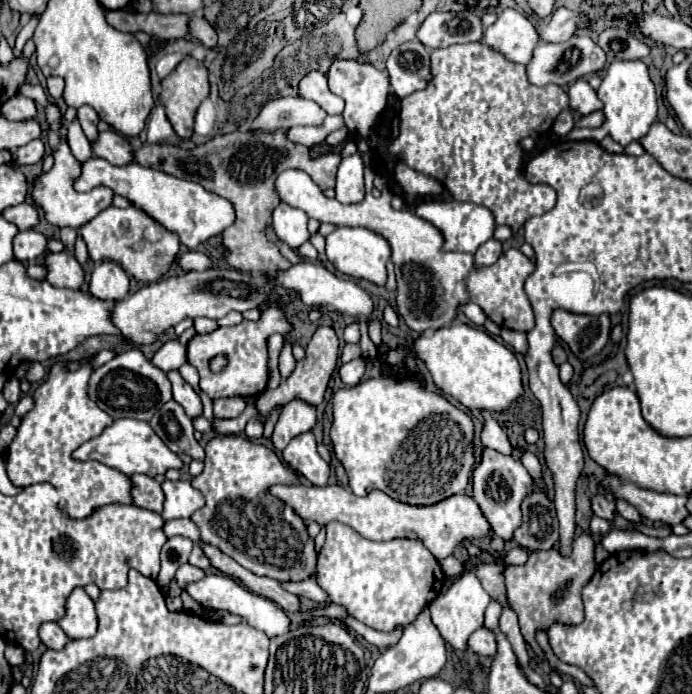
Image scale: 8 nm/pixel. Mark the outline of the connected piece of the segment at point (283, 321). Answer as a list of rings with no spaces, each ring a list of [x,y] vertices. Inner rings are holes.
[[[266,306],[260,314],[260,320],[250,322],[242,320],[240,324],[232,328],[216,328],[210,334],[196,334],[188,342],[188,362],[198,370],[200,374],[200,388],[206,392],[212,400],[216,398],[226,398],[226,396],[256,396],[266,388],[268,382],[268,354],[266,354],[266,342],[272,334],[290,334],[292,324],[286,318],[282,306]],[[216,354],[226,354],[228,356],[228,366],[222,370],[222,374],[212,374],[208,368],[208,360]]]

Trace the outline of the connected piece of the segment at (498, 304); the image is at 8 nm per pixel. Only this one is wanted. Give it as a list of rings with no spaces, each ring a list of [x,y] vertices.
[[[516,248],[506,250],[492,266],[474,270],[466,280],[468,296],[474,304],[478,304],[486,316],[496,322],[500,328],[512,328],[520,332],[530,332],[534,326],[534,314],[530,300],[524,292],[524,280],[534,272],[534,264]]]

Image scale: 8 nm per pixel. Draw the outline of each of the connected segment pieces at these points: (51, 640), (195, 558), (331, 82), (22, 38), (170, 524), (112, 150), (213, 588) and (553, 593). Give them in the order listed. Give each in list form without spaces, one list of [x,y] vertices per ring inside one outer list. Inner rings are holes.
[[[48,622],[48,624],[42,624],[40,626],[40,640],[50,648],[50,650],[62,650],[70,638],[62,632],[62,628],[54,622]]]
[[[194,546],[194,548],[192,548],[190,564],[192,564],[192,566],[198,566],[198,568],[202,568],[202,570],[208,570],[208,568],[210,568],[210,562],[208,562],[208,558],[204,556],[204,552],[200,550],[200,546]]]
[[[334,60],[328,70],[328,88],[346,102],[344,108],[344,122],[350,132],[368,138],[378,114],[384,110],[388,100],[388,74],[374,68],[370,62],[358,60]]]
[[[32,16],[32,18],[30,18],[30,22],[28,22],[20,32],[18,32],[14,54],[22,54],[22,48],[24,48],[24,44],[32,38],[32,34],[34,34],[34,30],[36,30],[36,24],[38,24],[38,18],[36,18],[36,16]]]
[[[178,518],[178,520],[168,520],[164,524],[164,534],[168,538],[172,536],[184,536],[184,538],[190,538],[192,542],[198,542],[200,540],[200,532],[198,532],[198,526],[188,520],[188,518]]]
[[[114,130],[100,132],[96,142],[90,142],[94,156],[108,160],[110,164],[128,164],[132,162],[132,146]]]
[[[204,576],[200,582],[192,582],[188,586],[184,586],[184,590],[200,604],[210,606],[210,608],[222,608],[222,610],[230,610],[232,614],[238,614],[242,618],[246,618],[246,622],[262,632],[266,632],[268,636],[278,636],[278,634],[286,634],[290,630],[290,620],[286,616],[286,612],[282,608],[278,608],[272,600],[252,594],[248,592],[240,582],[236,582],[230,576]]]
[[[582,534],[572,542],[572,554],[562,556],[558,548],[552,550],[534,550],[528,556],[526,564],[506,566],[504,568],[504,584],[506,584],[506,600],[508,606],[518,614],[520,630],[524,640],[532,646],[538,658],[546,658],[544,650],[536,642],[536,632],[548,632],[550,626],[564,624],[576,626],[584,620],[582,610],[582,588],[592,578],[596,570],[594,562],[594,538],[590,534]]]

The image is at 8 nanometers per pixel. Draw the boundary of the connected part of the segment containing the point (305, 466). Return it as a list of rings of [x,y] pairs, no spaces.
[[[312,432],[292,438],[282,452],[282,460],[314,486],[324,486],[328,482],[330,466],[316,452],[316,440]]]

